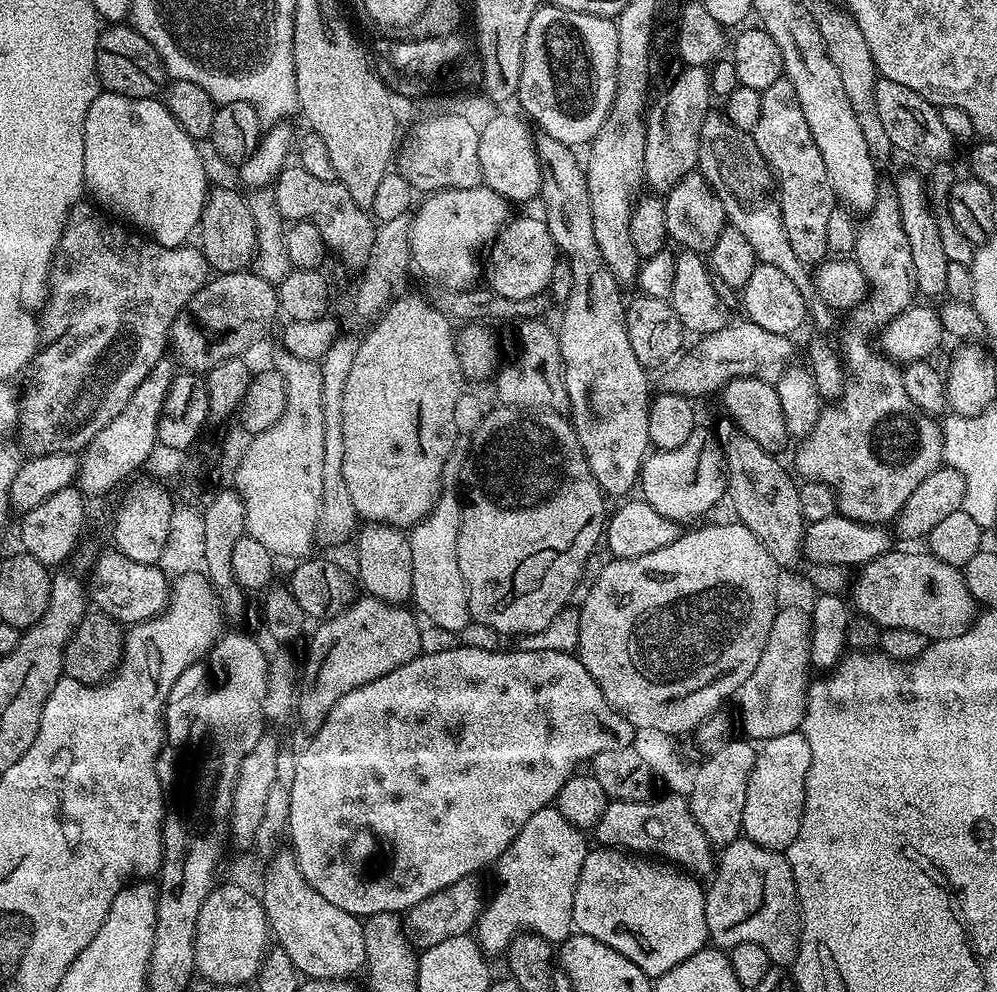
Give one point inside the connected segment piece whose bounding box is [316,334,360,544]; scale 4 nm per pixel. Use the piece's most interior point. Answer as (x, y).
(337, 523)

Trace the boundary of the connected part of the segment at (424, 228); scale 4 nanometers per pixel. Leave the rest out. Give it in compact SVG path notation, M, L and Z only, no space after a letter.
M481 186L478 188L444 188L441 192L425 195L421 200L424 201L421 204L419 201L418 207L411 213L412 225L408 231L415 271L420 271L426 279L433 280L436 284L445 284L443 287L448 290L471 289L482 272L481 261L479 259L476 261L476 251L480 247L483 249L491 245L506 223L504 197L494 190Z

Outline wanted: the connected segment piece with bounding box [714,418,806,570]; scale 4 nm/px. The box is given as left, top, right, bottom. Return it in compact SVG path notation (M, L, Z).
M721 418L714 424L714 431L716 439L720 441L720 449L724 452L726 496L729 501L732 499L732 508L736 511L735 519L746 525L750 534L754 534L754 538L758 538L758 542L766 546L770 558L774 558L781 570L796 567L799 569L806 560L806 524L802 506L798 506L800 490L797 481L792 481L793 473L788 473L776 461L777 457L773 453L762 450L762 446L758 446L754 438L747 436L731 420Z

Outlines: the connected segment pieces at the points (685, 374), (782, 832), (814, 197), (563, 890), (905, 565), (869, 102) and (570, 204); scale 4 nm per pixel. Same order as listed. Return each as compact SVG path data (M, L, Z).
M740 318L737 324L736 321L729 322L722 330L701 336L695 342L697 344L692 349L689 347L667 369L669 372L664 376L663 391L697 398L707 392L719 393L724 385L739 376L758 378L776 385L792 364L793 341L782 334L770 334L770 330L762 330L762 326L747 318Z
M800 730L770 738L759 745L750 786L746 786L746 810L742 810L742 832L746 839L763 848L784 852L790 842L798 838L811 761L810 742L806 742Z
M787 78L774 82L774 86L766 86L760 97L762 114L758 114L758 126L754 126L751 136L776 177L786 238L790 238L790 246L801 262L809 266L819 265L828 256L826 230L829 229L831 212L838 208L836 192L830 186L830 174L826 174L826 162L822 162L822 150L818 150L818 142L814 142L814 134L810 134L810 126L806 126L806 114L802 114L798 94L794 94L794 86Z
M554 806L538 810L522 826L522 830L510 842L510 846L500 855L494 865L496 871L496 893L487 897L480 919L476 921L474 939L485 953L507 953L512 941L521 934L540 936L551 942L563 942L573 935L572 911L574 910L574 890L578 886L578 874L582 874L582 862L586 862L590 844L584 841L585 833L576 828Z
M889 550L884 553L883 556L879 556L877 560L872 560L868 564L863 565L859 569L860 572L855 573L854 579L850 584L850 595L851 603L854 605L855 611L859 613L863 619L872 620L874 623L878 624L881 629L886 628L897 628L898 630L918 630L918 634L926 634L928 641L934 640L945 640L946 638L958 638L958 634L966 634L966 630L971 628L976 622L978 615L978 605L974 597L970 594L970 590L966 586L964 581L963 571L954 566L950 566L946 562L942 562L934 555L929 554L927 551L921 550L921 552L896 552L897 550Z
M817 11L814 16L816 29L830 54L830 62L834 62L842 77L842 86L846 89L846 98L850 98L850 107L854 109L854 118L862 130L866 150L870 150L870 158L877 166L884 166L894 156L894 149L878 114L878 105L874 102L874 86L878 79L876 63L870 54L870 46L866 46L866 38L862 38L862 30L858 30L858 24L844 16L838 12Z
M540 134L536 136L536 153L540 156L540 170L544 173L544 183L542 185L542 201L544 200L544 212L542 218L548 224L550 234L556 243L556 251L563 259L568 261L570 266L570 274L572 275L572 285L570 286L570 294L567 300L563 301L562 308L564 313L560 316L560 328L558 327L558 335L560 338L560 353L562 354L562 363L564 364L564 381L566 382L566 394L568 395L567 411L570 413L572 429L578 434L578 438L584 447L586 454L586 462L590 466L590 470L594 474L594 478L598 482L601 492L605 497L620 496L624 498L629 495L631 488L637 487L640 479L640 467L643 466L646 457L650 452L648 443L648 431L646 430L646 418L648 417L648 406L650 403L650 391L648 392L648 376L649 373L640 365L637 356L634 355L634 350L630 346L630 334L626 334L626 318L624 317L624 309L626 307L625 297L620 297L621 281L617 280L614 273L610 270L610 266L606 266L606 258L602 258L602 250L598 250L598 241L594 238L594 214L590 214L590 194L588 193L588 177L585 169L576 161L576 156L569 145L558 142L554 138Z

